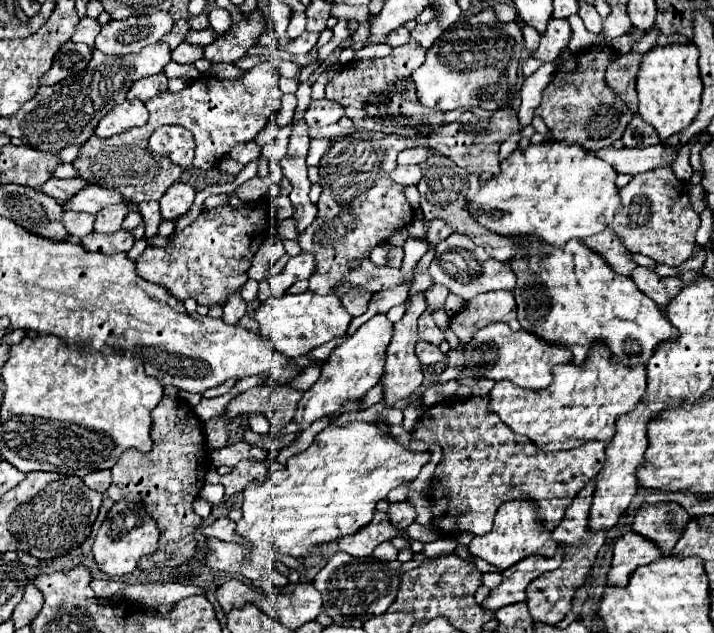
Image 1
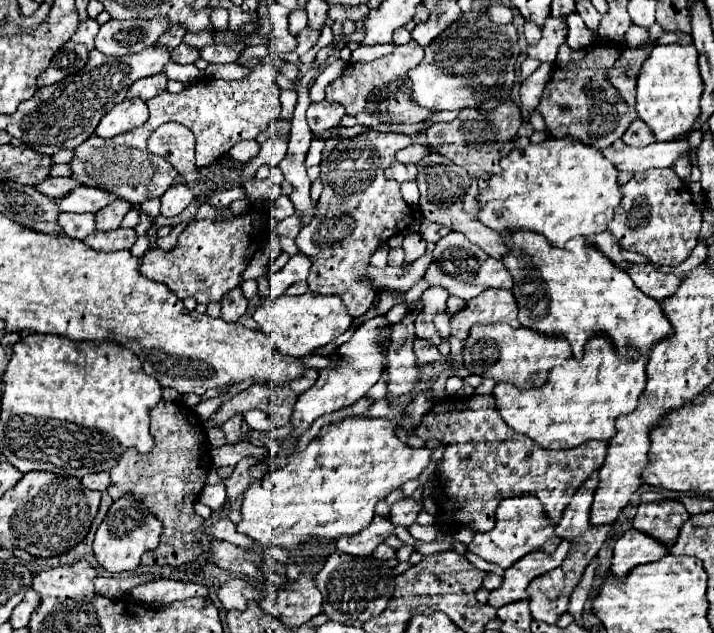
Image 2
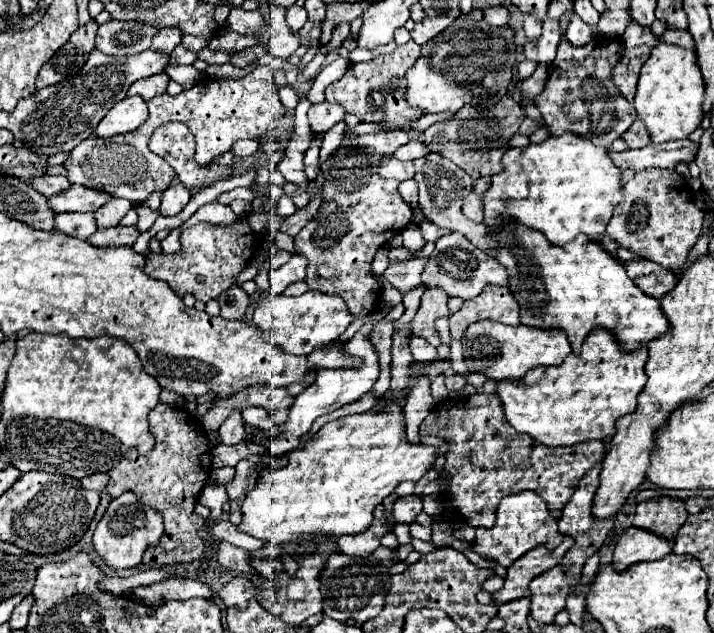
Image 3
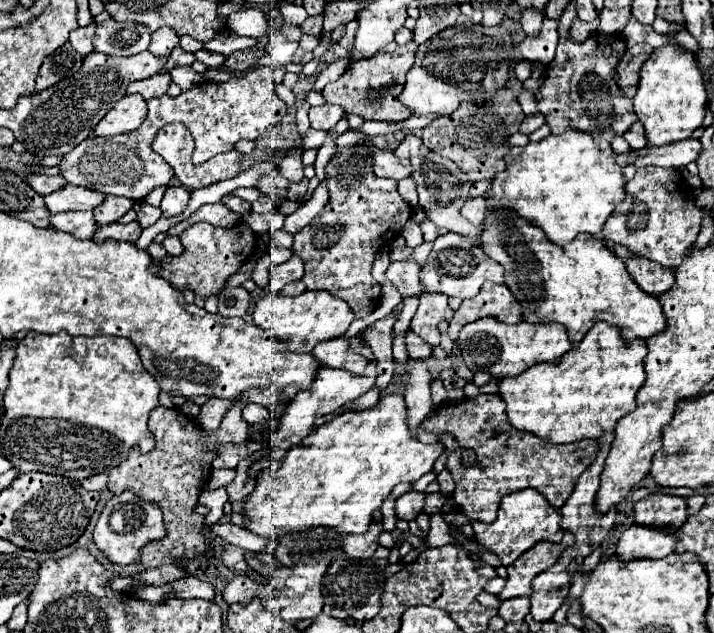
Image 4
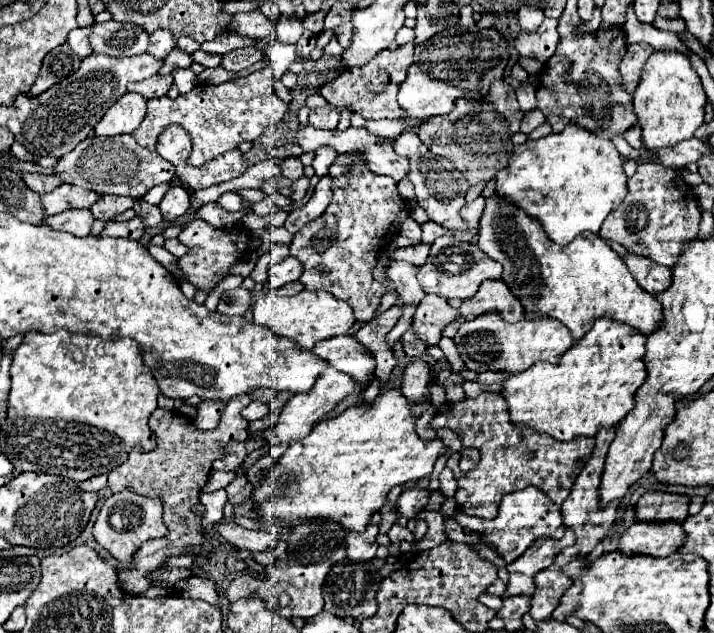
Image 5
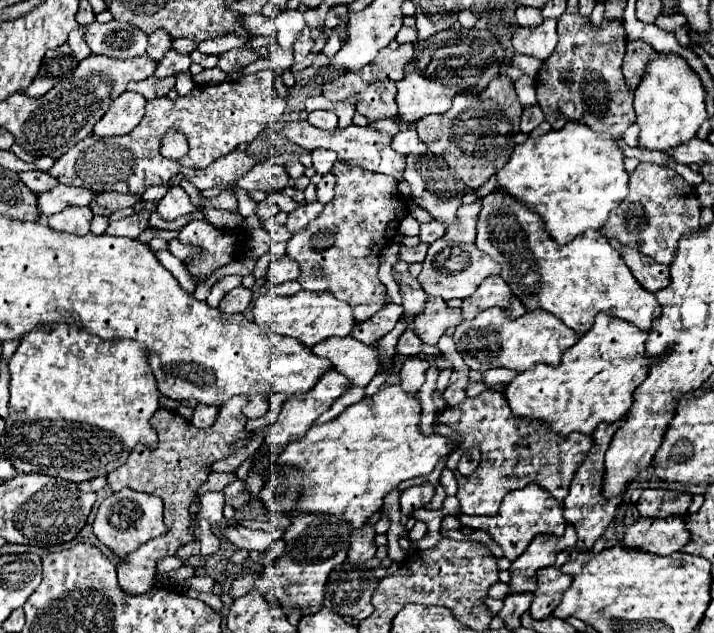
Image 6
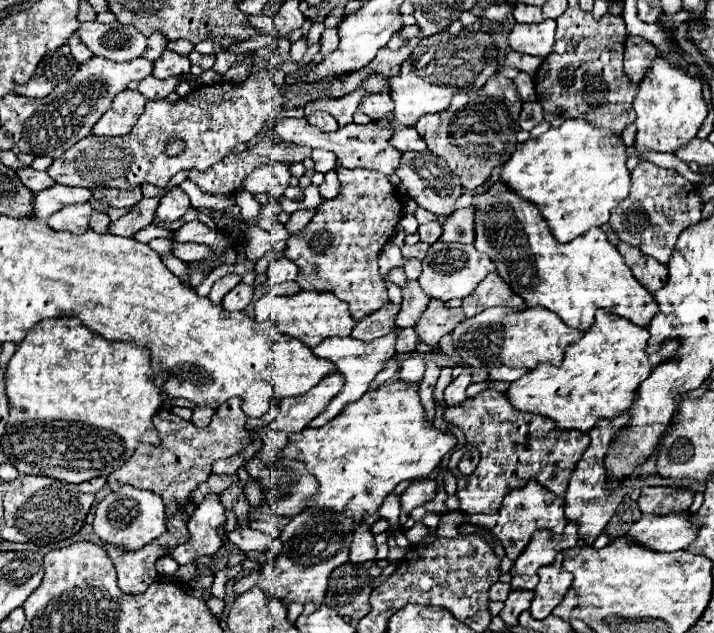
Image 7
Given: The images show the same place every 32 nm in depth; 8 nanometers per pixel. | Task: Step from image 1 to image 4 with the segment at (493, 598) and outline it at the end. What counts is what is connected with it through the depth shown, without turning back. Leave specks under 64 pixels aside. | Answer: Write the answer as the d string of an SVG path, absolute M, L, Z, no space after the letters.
M564 534L560 544L544 542L544 544L536 544L536 548L530 548L528 552L524 552L524 556L520 556L520 560L516 560L516 564L508 566L506 586L498 594L498 598L510 600L510 598L518 598L518 596L530 596L532 594L530 582L534 580L534 576L538 576L540 572L546 572L552 564L556 564L558 558L562 556L562 552L566 548L570 548L572 544L574 544L572 536Z

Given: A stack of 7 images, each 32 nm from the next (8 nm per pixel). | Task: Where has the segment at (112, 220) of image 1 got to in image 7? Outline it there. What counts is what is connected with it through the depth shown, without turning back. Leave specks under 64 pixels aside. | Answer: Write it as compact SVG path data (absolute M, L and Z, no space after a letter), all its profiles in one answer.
M98 188L98 190L94 190L90 206L98 212L104 212L108 208L130 208L140 198L142 198L140 188L136 188L132 192L118 192L118 190L110 190L110 188Z

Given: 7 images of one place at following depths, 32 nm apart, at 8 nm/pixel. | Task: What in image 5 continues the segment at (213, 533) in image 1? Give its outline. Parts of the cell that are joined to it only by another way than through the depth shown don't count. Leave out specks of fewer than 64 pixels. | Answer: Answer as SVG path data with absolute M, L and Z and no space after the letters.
M234 522L226 524L216 524L214 530L232 546L244 548L250 552L264 552L268 546L274 542L274 536L268 536L266 532L256 532L256 530L246 530Z

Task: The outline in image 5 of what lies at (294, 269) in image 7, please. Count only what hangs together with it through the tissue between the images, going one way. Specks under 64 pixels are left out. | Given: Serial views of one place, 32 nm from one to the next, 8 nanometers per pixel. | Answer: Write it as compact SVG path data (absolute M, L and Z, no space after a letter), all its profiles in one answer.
M286 258L284 262L278 262L270 268L270 280L268 280L268 290L278 290L282 286L286 286L288 282L296 282L300 280L304 268L296 258Z

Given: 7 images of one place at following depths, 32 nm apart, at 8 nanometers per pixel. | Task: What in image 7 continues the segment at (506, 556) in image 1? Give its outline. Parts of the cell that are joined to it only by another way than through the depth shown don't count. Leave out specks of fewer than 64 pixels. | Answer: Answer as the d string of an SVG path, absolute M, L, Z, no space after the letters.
M532 480L532 484L526 484L524 488L516 488L516 490L508 492L508 496L504 496L502 506L496 514L464 516L464 522L480 526L480 528L488 528L498 538L498 542L504 546L506 556L514 562L520 556L520 552L528 546L534 532L538 532L538 530L552 530L556 534L564 532L564 526L566 526L564 498L552 496L552 492L548 492L548 488L540 488L540 484L536 484L536 480Z

